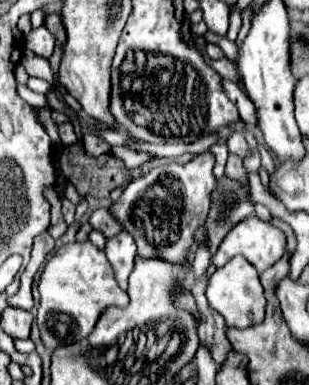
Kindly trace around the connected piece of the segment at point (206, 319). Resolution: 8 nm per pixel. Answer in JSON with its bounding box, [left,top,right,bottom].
[191,266,231,366]

